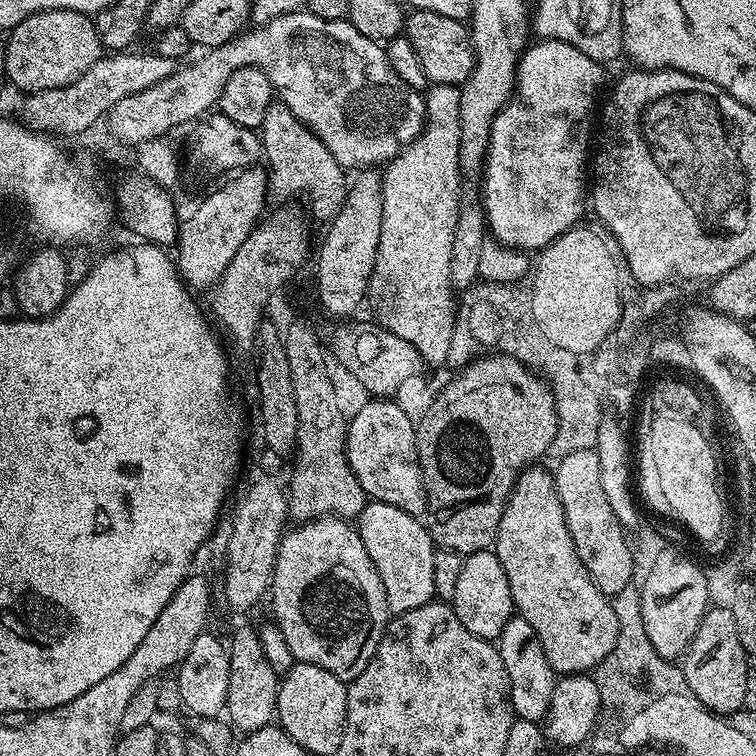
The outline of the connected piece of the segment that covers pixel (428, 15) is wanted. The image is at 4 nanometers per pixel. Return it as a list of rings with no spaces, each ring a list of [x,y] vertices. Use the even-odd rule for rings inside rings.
[[[412,10],[404,21],[403,35],[408,37],[414,54],[418,54],[418,63],[429,85],[462,86],[472,75],[476,55],[472,49],[472,33],[465,21],[446,18],[446,14],[438,14],[434,10]]]

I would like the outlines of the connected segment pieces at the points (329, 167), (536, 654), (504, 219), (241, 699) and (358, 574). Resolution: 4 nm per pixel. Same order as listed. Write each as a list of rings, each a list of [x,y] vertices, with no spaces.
[[[279,102],[272,103],[270,110],[266,110],[258,135],[263,159],[268,159],[269,193],[280,200],[304,195],[308,199],[307,211],[310,216],[312,211],[313,221],[331,222],[335,219],[348,193],[350,180],[346,169],[336,161],[334,154],[330,154],[330,150],[326,150],[324,143],[298,118],[294,118],[285,104]]]
[[[513,614],[506,626],[502,626],[498,647],[502,666],[506,666],[513,713],[522,720],[543,721],[550,710],[550,698],[554,698],[554,686],[558,676],[553,672],[550,662],[546,662],[546,650],[542,650],[542,642],[538,642],[534,626],[530,626],[526,618]]]
[[[541,39],[525,49],[520,57],[520,67],[516,70],[516,91],[504,109],[492,120],[492,133],[488,139],[488,154],[484,158],[482,173],[482,212],[486,217],[486,228],[496,240],[505,247],[519,250],[541,250],[547,247],[552,240],[557,239],[568,229],[577,227],[581,223],[580,215],[586,212],[586,180],[584,184],[584,159],[589,159],[588,135],[592,132],[592,107],[596,104],[596,91],[604,84],[605,65],[598,63],[594,58],[586,58],[582,50],[570,46],[561,40]]]
[[[255,627],[240,628],[226,644],[230,658],[230,690],[226,719],[237,733],[247,734],[269,727],[276,720],[276,703],[281,677],[274,674],[262,650],[260,633]]]
[[[334,515],[319,516],[316,520],[305,520],[297,523],[295,527],[296,529],[293,532],[288,530],[281,535],[280,544],[276,548],[276,565],[274,566],[270,589],[272,612],[276,615],[273,616],[274,623],[280,627],[282,638],[286,638],[286,643],[290,645],[293,661],[322,666],[322,670],[330,670],[330,674],[334,674],[339,680],[354,681],[358,678],[358,674],[362,674],[362,670],[366,670],[366,666],[372,661],[372,655],[376,653],[376,647],[380,645],[380,639],[384,637],[384,632],[388,628],[390,613],[386,602],[386,590],[382,586],[382,578],[378,574],[374,562],[370,562],[370,554],[366,554],[366,546],[362,546],[359,531],[349,521],[342,520]]]

